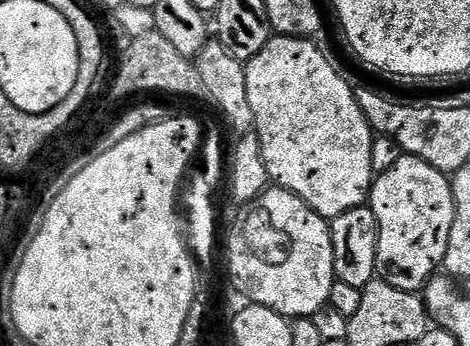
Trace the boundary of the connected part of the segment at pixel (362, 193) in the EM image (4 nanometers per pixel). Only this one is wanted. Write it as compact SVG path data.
M275 35L265 45L265 49L261 49L261 53L257 53L252 59L246 60L245 66L247 69L245 85L249 89L249 109L253 109L255 114L253 131L254 134L259 134L257 150L267 170L268 180L274 186L283 187L286 191L292 191L297 197L301 197L301 201L305 201L305 205L309 205L322 219L328 221L341 217L341 213L349 213L349 209L364 206L368 202L371 185L377 174L373 169L373 145L377 136L371 130L365 113L361 113L361 105L357 105L355 87L352 84L347 84L346 77L327 60L326 53L315 44L315 41L298 39L292 35Z

